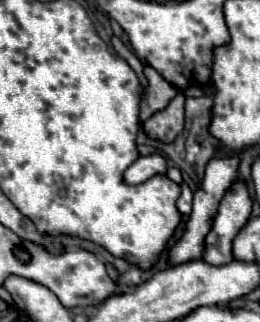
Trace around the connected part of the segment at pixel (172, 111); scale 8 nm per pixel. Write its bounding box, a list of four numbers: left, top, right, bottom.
[144,93,184,143]

